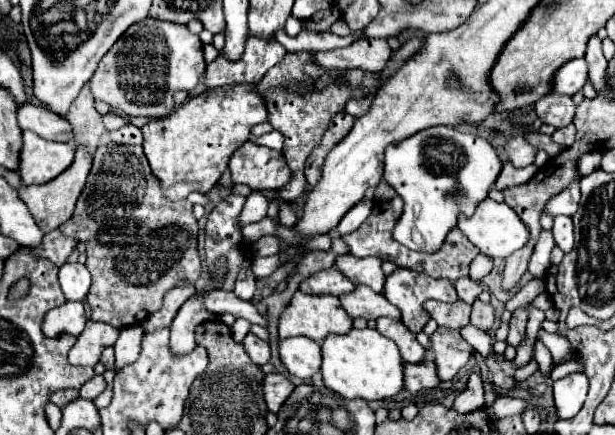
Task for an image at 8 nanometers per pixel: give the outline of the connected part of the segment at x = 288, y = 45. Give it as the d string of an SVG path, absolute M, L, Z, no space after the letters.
M306 29L301 31L301 37L290 37L284 30L276 34L276 40L288 50L288 52L298 52L298 50L308 50L308 52L328 51L338 46L348 46L356 42L356 32L350 36L336 36L332 32L312 32Z

